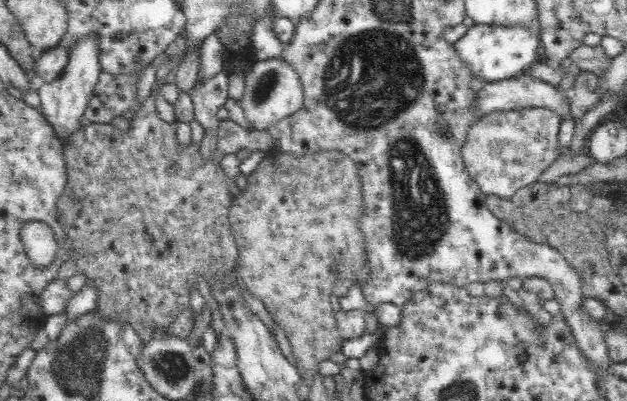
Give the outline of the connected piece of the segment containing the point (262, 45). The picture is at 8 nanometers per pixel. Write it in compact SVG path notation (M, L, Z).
M272 17L260 19L260 21L254 23L251 29L251 55L253 61L266 61L281 57L284 45L271 32L271 19Z

